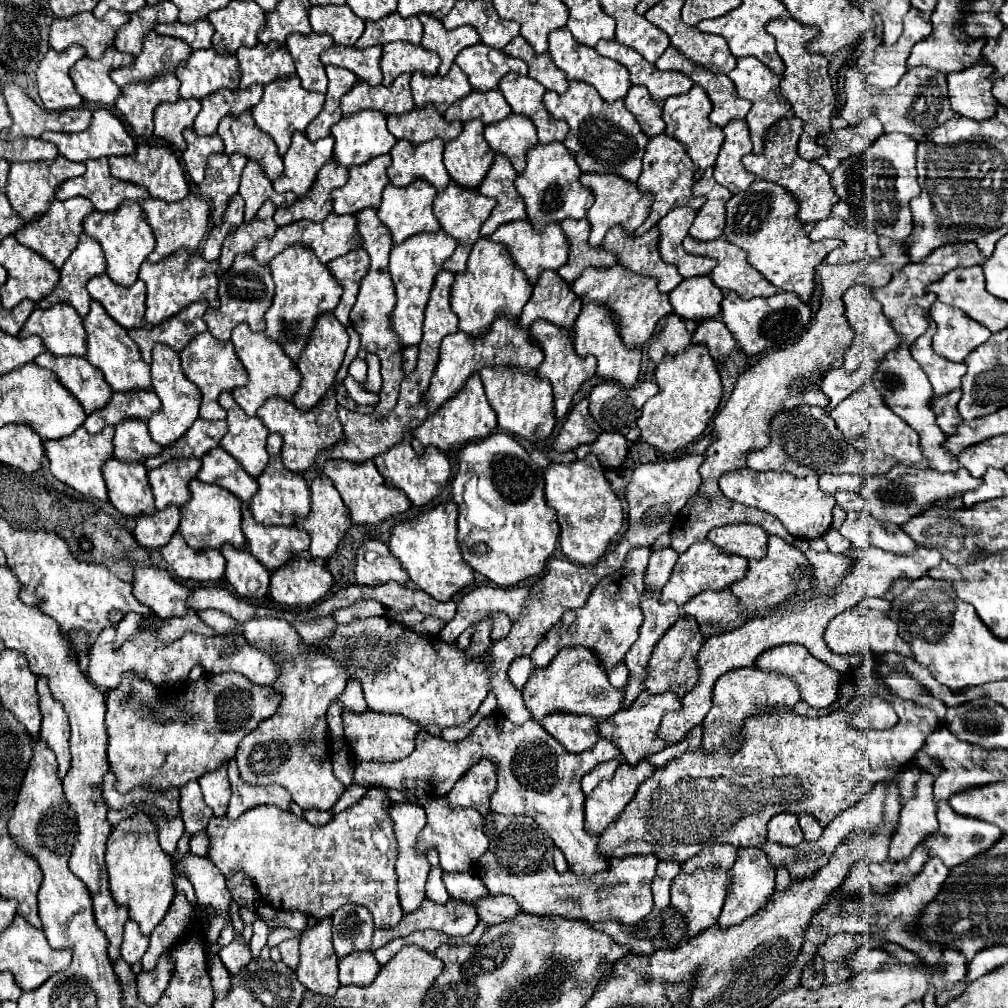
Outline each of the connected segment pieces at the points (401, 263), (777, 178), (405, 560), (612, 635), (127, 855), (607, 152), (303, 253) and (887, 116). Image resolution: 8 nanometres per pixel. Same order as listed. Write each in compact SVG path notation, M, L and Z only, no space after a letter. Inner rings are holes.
M440 230L436 236L432 236L432 232L420 234L420 236L410 236L408 240L404 240L404 244L394 246L392 256L390 256L390 274L392 274L394 286L396 286L398 302L392 312L392 324L394 324L394 330L400 336L400 342L404 348L412 346L412 344L420 344L424 308L428 304L434 278L436 278L438 270L444 266L444 262L452 256L454 248L456 248L456 240L452 240L452 236L448 236L444 230Z
M788 116L772 124L764 134L764 150L760 154L746 154L742 158L742 164L748 168L748 172L756 174L758 178L770 180L792 192L798 202L798 218L802 224L814 224L830 216L832 206L838 202L838 196L834 194L834 188L830 184L830 176L822 166L816 162L806 162L798 156L798 136L802 134L802 120L796 116Z
M442 502L440 506L418 514L414 520L394 524L390 530L390 552L400 560L410 580L440 602L448 602L456 592L474 584L474 570L462 560L456 542L456 518L458 506L454 502Z
M632 548L620 572L614 572L612 576L600 580L600 584L596 584L596 590L592 590L592 596L586 600L584 608L574 610L576 612L574 624L564 626L562 622L558 622L552 628L552 632L546 632L544 640L540 640L540 646L536 646L530 656L536 668L548 666L550 660L556 656L556 652L564 646L586 646L590 650L596 650L604 668L622 662L630 646L638 640L638 628L642 624L642 612L638 604L644 592L644 572L648 570L648 558L650 548Z
M136 812L112 830L106 848L106 866L114 900L118 904L130 906L130 920L138 922L144 936L150 936L174 900L176 870L172 856L160 848L160 842L156 838L156 824L146 812Z
M568 82L568 84L570 86L564 94L546 92L544 106L552 116L568 122L570 130L562 144L576 156L580 170L582 172L614 170L624 180L636 182L642 170L642 156L648 142L648 136L642 132L638 120L626 110L624 100L606 102L602 100L602 96L598 96L596 88L592 88L590 84L586 84L586 88L580 86L584 82Z
M300 244L288 246L284 252L274 256L270 262L270 268L276 284L276 294L270 310L264 316L266 318L264 334L276 340L292 360L298 360L300 352L308 342L308 336L316 318L336 308L342 296L342 288L340 288L340 282L326 268L326 264L322 264L310 248Z
M852 68L846 72L846 82L844 82L844 94L846 94L846 104L840 112L840 116L850 124L856 126L866 114L876 114L878 120L884 126L884 132L902 132L906 136L912 136L916 142L924 142L926 136L944 124L950 118L956 118L956 114L950 108L948 100L948 88L946 88L946 76L942 72L934 70L922 70L914 68L898 82L898 86L888 88L888 90L874 90L864 82L864 76L860 70Z

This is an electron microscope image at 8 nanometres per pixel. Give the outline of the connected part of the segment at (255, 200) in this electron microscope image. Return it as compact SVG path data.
M250 160L248 166L244 166L242 170L242 182L240 182L240 190L238 194L244 198L246 202L246 212L244 212L244 222L252 220L258 212L258 208L264 204L264 200L272 200L278 208L286 208L290 206L296 196L292 196L292 192L286 194L278 194L272 188L272 182L268 180L268 176L264 176L264 170L260 170L260 166Z

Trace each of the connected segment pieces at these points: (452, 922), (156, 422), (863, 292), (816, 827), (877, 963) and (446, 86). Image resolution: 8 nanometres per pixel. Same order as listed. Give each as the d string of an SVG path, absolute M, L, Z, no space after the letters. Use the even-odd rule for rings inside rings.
M424 900L416 912L404 914L396 928L374 930L372 950L382 948L394 938L408 936L416 930L438 930L448 936L468 936L478 924L478 912L472 904L460 900L448 900L446 904L436 904L432 900Z
M156 344L152 350L152 388L158 394L162 406L160 412L156 412L156 416L152 416L152 420L148 420L148 428L150 428L150 436L154 442L158 442L160 446L168 446L172 442L178 440L178 436L182 436L198 418L198 408L200 408L200 390L196 388L196 384L192 384L182 368L180 368L180 358L178 352L174 352L172 348L168 348L166 344Z
M854 284L850 286L844 296L844 314L850 322L850 328L854 330L854 340L850 344L850 348L846 348L844 352L844 368L848 370L848 376L838 376L838 378L852 378L850 374L866 364L866 362L880 362L886 358L888 352L892 352L896 348L896 344L900 344L900 336L896 334L896 330L890 326L890 322L886 320L886 316L882 314L880 302L872 296L872 290L864 284Z
M800 814L800 828L802 828L802 834L804 834L804 840L818 840L822 836L822 826L818 824L818 820L812 816L812 814Z
M860 948L848 962L852 966L852 974L856 972L874 972L878 968L886 968L890 964L888 954L882 950L868 950L868 948Z
M452 64L446 76L440 74L424 76L422 72L414 72L410 80L410 90L414 96L414 104L418 108L424 108L426 104L434 104L436 110L444 114L450 104L468 96L472 86L468 84L466 74L456 64Z

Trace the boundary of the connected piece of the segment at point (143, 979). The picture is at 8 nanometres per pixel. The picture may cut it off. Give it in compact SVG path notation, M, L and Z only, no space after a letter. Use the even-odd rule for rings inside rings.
M164 952L152 972L140 972L138 974L138 996L146 1004L156 1004L156 1000L162 996L162 992L168 986L168 980L172 978L172 956Z

